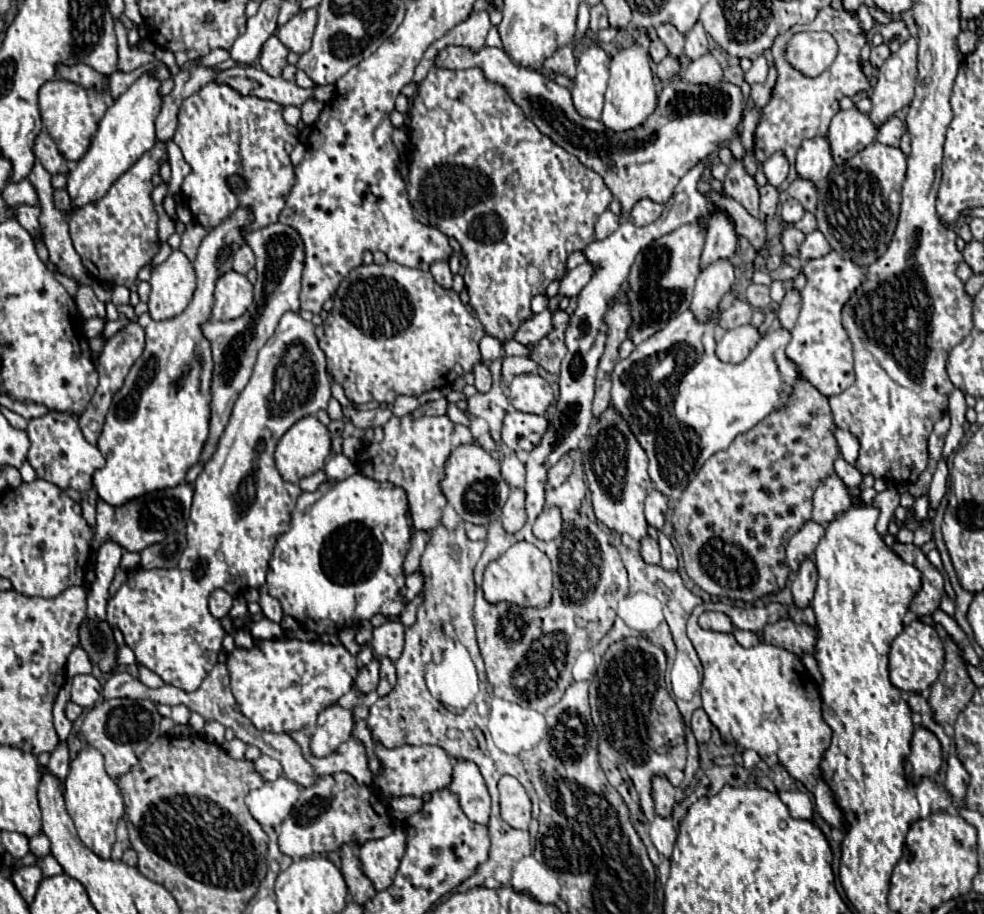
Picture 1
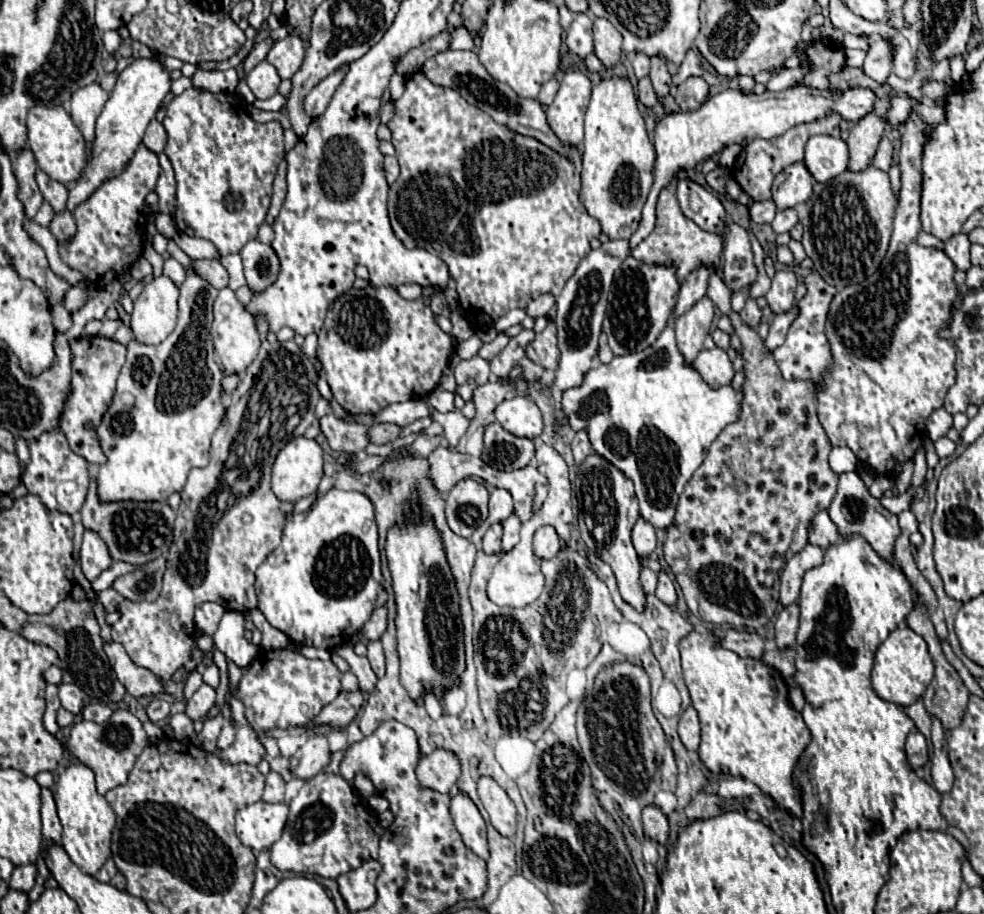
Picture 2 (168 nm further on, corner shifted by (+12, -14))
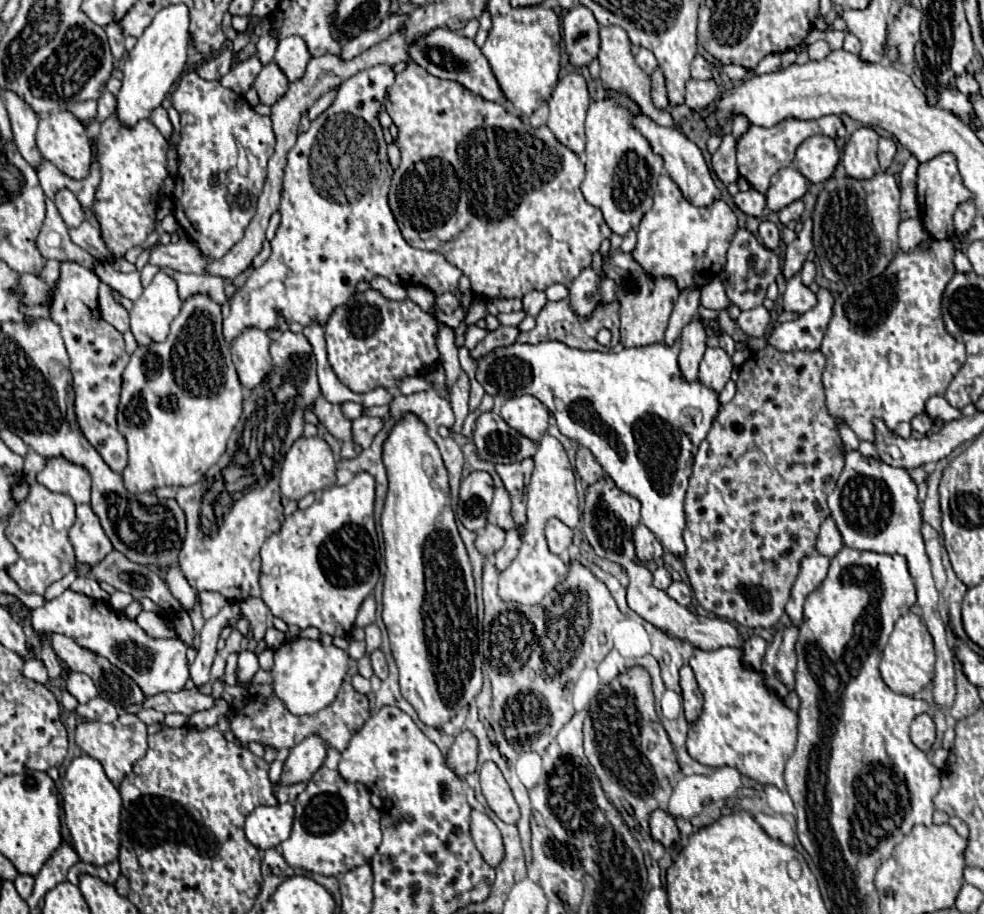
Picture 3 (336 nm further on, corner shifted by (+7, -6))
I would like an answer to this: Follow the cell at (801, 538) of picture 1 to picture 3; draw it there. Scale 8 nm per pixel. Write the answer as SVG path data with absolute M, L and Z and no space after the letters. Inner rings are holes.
M811 554L805 556L799 564L799 576L793 584L789 602L785 606L785 612L789 614L793 624L801 624L803 620L803 602L805 598L823 582L823 578L827 576L827 568L829 568L829 558L823 554Z

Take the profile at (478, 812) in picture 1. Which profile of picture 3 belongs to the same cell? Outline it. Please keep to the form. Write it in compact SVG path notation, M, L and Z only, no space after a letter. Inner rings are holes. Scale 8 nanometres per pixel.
M479 808L471 810L471 836L487 864L497 866L503 860L503 842L495 822Z

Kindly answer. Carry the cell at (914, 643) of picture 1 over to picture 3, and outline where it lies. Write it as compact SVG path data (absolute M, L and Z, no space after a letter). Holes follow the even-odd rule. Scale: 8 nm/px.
M907 612L895 622L895 630L889 636L889 642L883 650L881 658L881 678L883 682L897 694L915 696L921 692L933 678L933 666L935 666L935 652L933 652L933 640L927 628L921 624L921 618L913 612Z

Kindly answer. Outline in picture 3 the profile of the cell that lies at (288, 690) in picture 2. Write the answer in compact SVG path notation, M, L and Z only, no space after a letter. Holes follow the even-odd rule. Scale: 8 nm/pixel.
M297 638L293 642L285 642L275 650L275 662L271 668L273 694L285 704L291 714L315 714L335 700L347 676L347 670L349 658L343 650L335 646L323 648L317 640Z

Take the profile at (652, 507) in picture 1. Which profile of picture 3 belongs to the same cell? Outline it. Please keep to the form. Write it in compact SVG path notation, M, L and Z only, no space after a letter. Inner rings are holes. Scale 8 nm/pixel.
M643 522L637 524L633 540L635 540L635 548L637 548L637 558L641 562L651 562L651 560L661 558L663 546L659 544L659 538Z

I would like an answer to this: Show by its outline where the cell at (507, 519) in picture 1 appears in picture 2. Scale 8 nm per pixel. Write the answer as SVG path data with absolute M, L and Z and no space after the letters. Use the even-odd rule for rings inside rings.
M492 524L482 538L482 550L486 554L500 554L502 552L500 538L502 538L502 524Z

